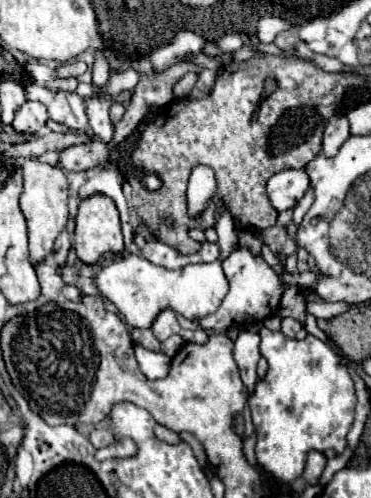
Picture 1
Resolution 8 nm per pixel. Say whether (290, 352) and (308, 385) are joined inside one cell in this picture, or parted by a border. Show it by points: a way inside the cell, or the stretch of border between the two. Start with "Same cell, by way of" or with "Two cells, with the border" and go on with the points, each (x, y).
Same cell, by way of (301, 369)

